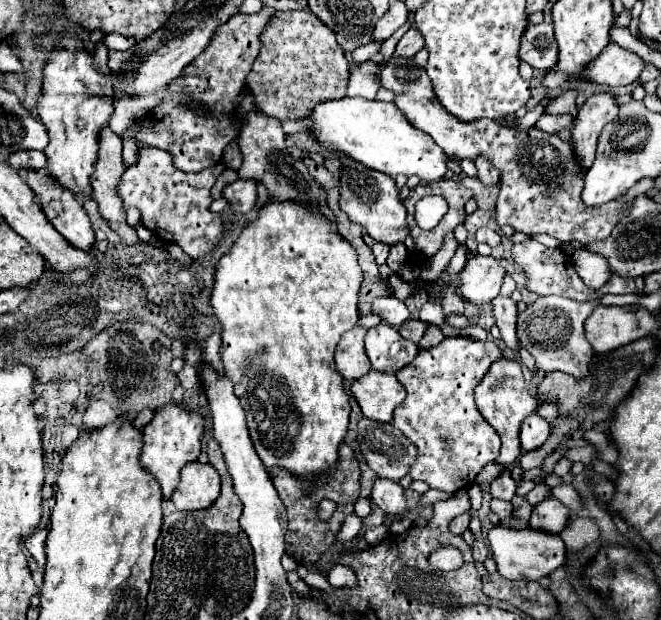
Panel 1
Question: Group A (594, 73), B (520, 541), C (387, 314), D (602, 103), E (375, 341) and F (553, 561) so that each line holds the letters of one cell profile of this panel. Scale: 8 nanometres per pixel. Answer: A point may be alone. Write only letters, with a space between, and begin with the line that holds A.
A
B F
C
D
E

